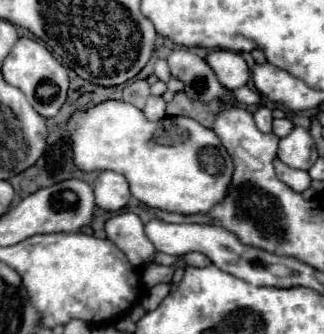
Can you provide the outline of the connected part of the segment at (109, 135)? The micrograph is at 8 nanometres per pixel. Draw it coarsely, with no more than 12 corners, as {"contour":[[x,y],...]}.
{"contour":[[125,101],[67,121],[81,171],[115,171],[147,207],[205,213],[233,163],[189,117]]}

